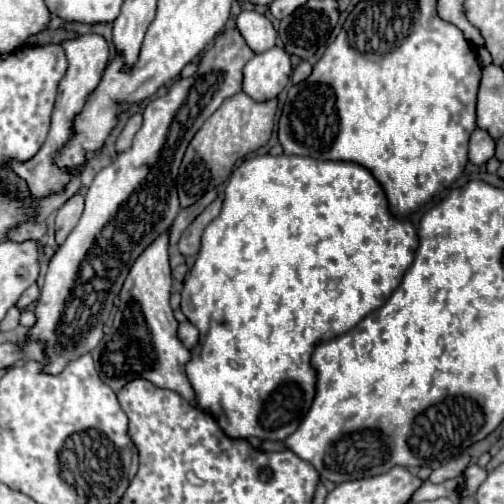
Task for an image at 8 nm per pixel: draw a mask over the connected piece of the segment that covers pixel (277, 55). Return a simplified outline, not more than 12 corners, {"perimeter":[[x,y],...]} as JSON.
{"perimeter":[[258,53],[244,67],[244,91],[254,101],[286,87],[290,55]]}

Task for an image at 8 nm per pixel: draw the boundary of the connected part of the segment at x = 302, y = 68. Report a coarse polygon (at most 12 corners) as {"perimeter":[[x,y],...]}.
{"perimeter":[[308,61],[294,69],[292,83],[304,81],[312,73],[312,65]]}

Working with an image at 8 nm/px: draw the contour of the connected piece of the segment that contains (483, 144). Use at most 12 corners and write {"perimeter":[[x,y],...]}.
{"perimeter":[[474,129],[470,161],[482,165],[494,157],[494,139]]}

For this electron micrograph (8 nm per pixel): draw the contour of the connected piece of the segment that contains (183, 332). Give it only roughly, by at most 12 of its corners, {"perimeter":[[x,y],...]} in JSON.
{"perimeter":[[180,323],[178,337],[184,347],[198,343],[198,329],[192,323]]}

